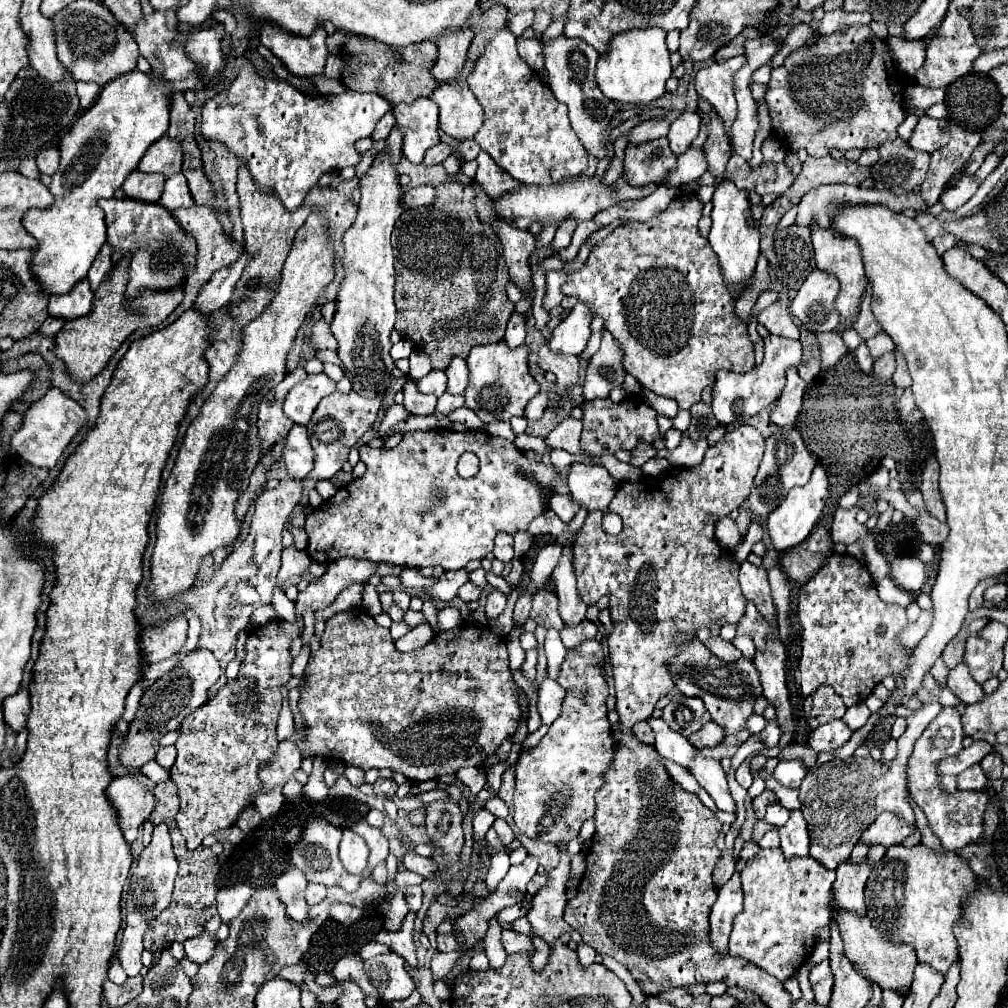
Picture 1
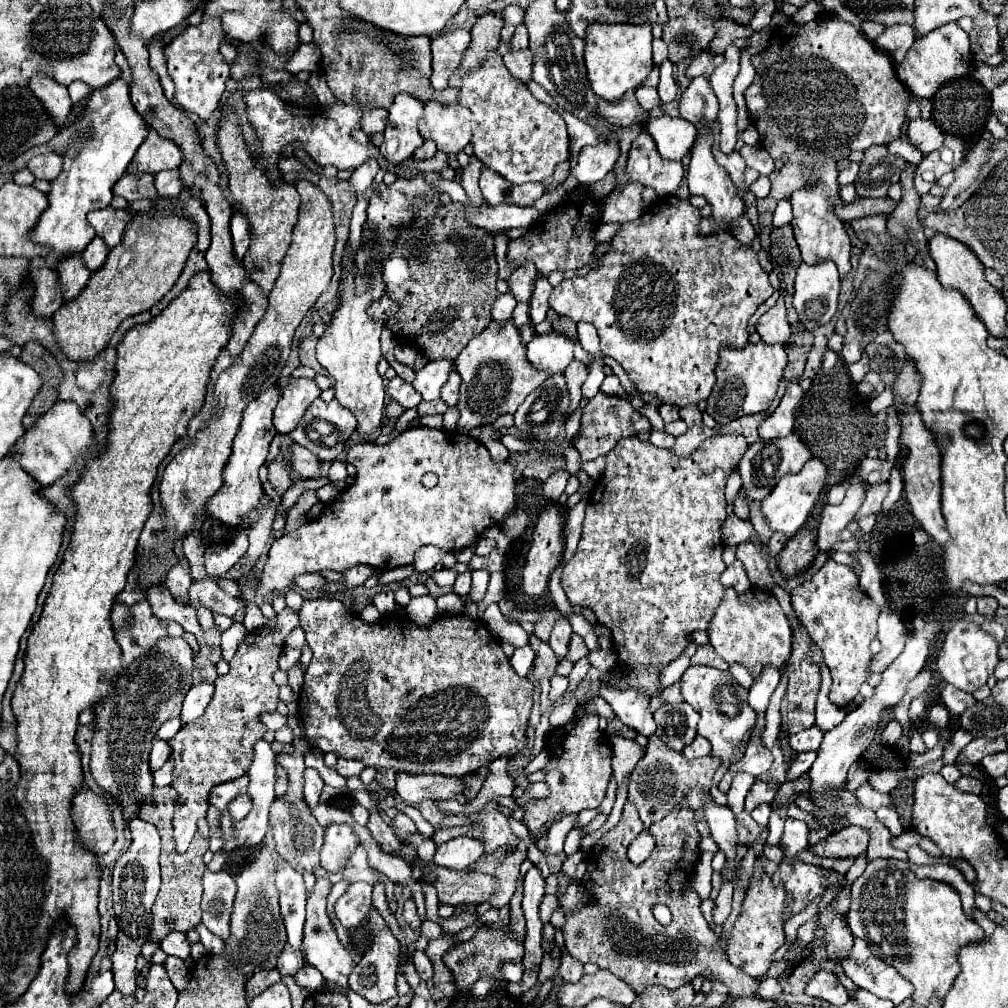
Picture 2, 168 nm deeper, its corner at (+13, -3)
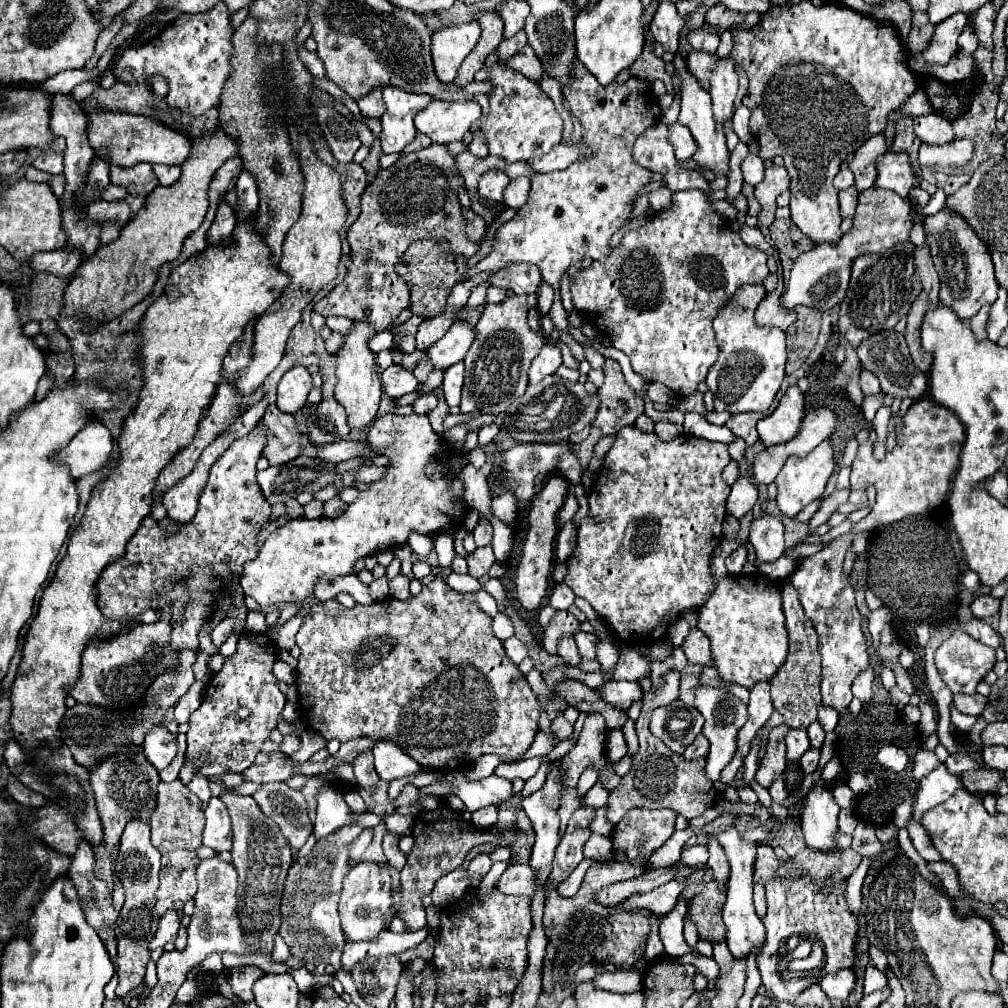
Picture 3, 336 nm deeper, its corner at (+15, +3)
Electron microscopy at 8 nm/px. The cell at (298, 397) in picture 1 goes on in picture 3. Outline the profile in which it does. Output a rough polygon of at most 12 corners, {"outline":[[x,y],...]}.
{"outline":[[292,367],[278,383],[276,405],[296,413],[306,405],[312,377]]}

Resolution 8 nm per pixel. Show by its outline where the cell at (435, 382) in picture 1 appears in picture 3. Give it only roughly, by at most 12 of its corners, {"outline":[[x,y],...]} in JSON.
{"outline":[[460,321],[428,349],[432,369],[462,361],[474,327]]}

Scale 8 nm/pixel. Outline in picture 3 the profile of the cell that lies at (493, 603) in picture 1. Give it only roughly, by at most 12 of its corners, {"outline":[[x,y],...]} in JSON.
{"outline":[[492,545],[468,557],[468,575],[480,579],[494,563]]}

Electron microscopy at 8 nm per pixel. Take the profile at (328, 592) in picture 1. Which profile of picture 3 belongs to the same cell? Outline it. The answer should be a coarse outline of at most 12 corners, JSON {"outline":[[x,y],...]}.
{"outline":[[246,631],[190,715],[180,781],[244,773],[286,705],[276,643]]}

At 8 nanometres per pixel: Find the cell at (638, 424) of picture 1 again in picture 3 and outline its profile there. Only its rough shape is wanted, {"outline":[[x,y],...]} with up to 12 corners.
{"outline":[[606,359],[600,407],[592,425],[602,437],[634,425],[642,399],[620,365]]}

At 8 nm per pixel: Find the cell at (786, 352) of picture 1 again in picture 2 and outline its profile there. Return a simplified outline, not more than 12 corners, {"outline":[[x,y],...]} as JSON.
{"outline":[[780,343],[722,345],[708,415],[764,413],[786,363]]}

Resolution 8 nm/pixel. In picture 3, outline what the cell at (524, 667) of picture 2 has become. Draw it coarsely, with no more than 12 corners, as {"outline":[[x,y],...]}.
{"outline":[[518,637],[506,639],[504,649],[516,665],[528,657]]}

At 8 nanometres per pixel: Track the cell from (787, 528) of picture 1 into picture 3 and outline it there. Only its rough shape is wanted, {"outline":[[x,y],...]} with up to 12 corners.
{"outline":[[822,441],[788,459],[776,477],[782,515],[796,517],[822,497],[834,453]]}

